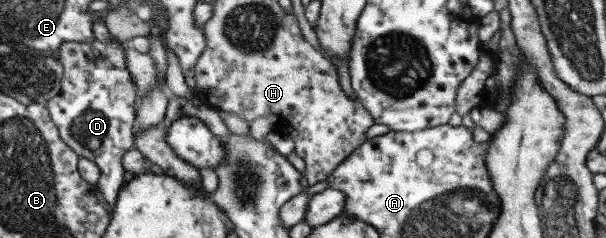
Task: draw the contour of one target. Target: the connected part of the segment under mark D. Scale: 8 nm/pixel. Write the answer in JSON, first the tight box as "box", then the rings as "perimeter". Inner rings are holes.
{"box":[44,39,139,211],"perimeter":[[[94,39],[90,43],[68,41],[68,43],[60,45],[55,55],[62,63],[62,81],[60,82],[59,93],[44,104],[58,128],[62,141],[80,157],[93,161],[100,168],[100,179],[96,184],[102,192],[105,209],[111,211],[124,183],[125,169],[122,166],[124,153],[135,147],[135,103],[139,99],[138,87],[132,81],[132,73],[126,67],[124,44],[116,39],[112,39],[108,43],[98,41],[98,39]]]}

